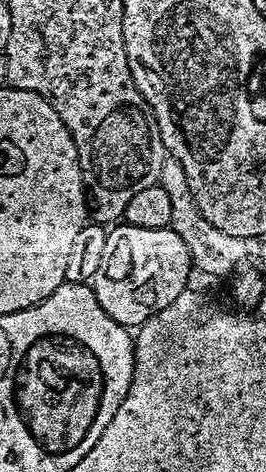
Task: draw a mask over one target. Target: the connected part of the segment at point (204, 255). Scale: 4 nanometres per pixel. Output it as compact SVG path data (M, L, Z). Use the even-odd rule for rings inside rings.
M164 158L158 184L161 189L165 189L165 193L169 193L170 207L173 208L170 228L177 233L177 237L181 237L181 241L185 241L185 249L189 249L192 264L196 268L207 267L211 275L230 276L238 272L246 264L243 262L246 261L247 255L249 259L248 240L229 237L229 233L221 233L221 229L213 229L213 225L209 225L209 221L201 217L201 209L197 209L195 199L191 195L185 169L181 169L176 159Z

